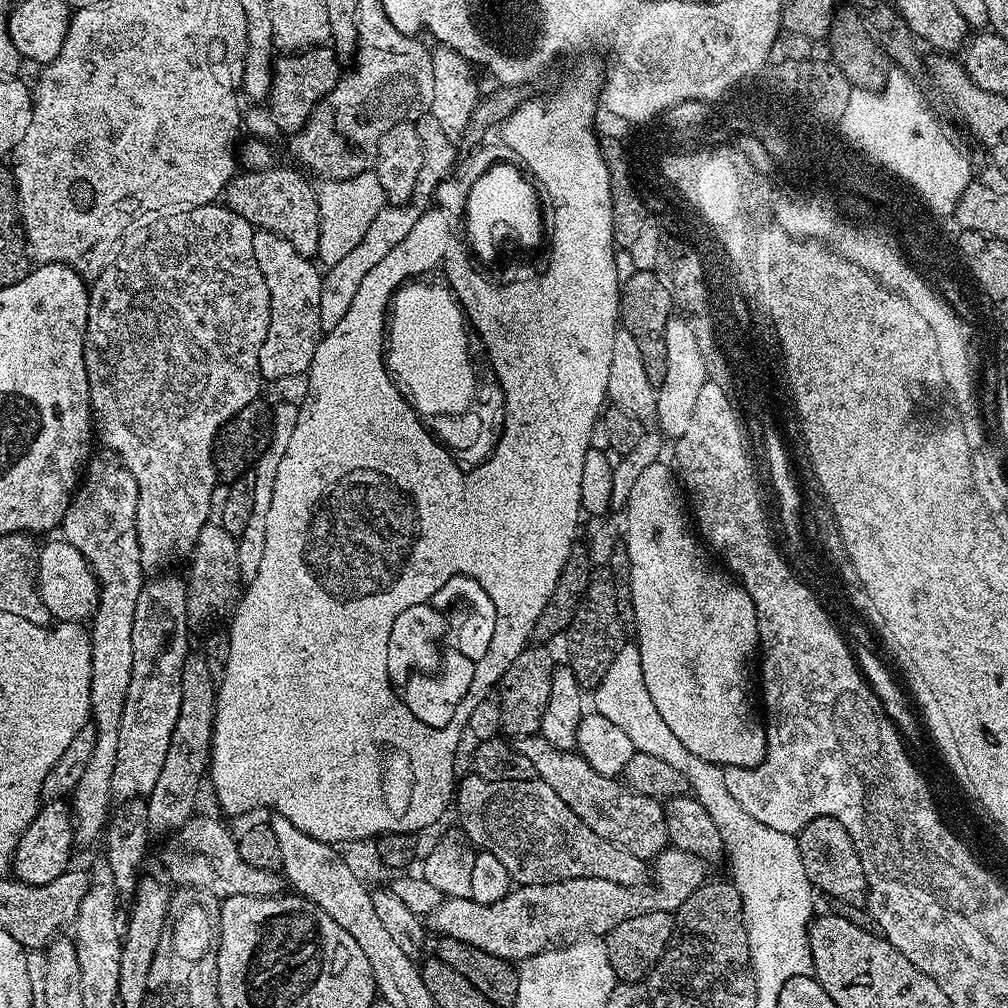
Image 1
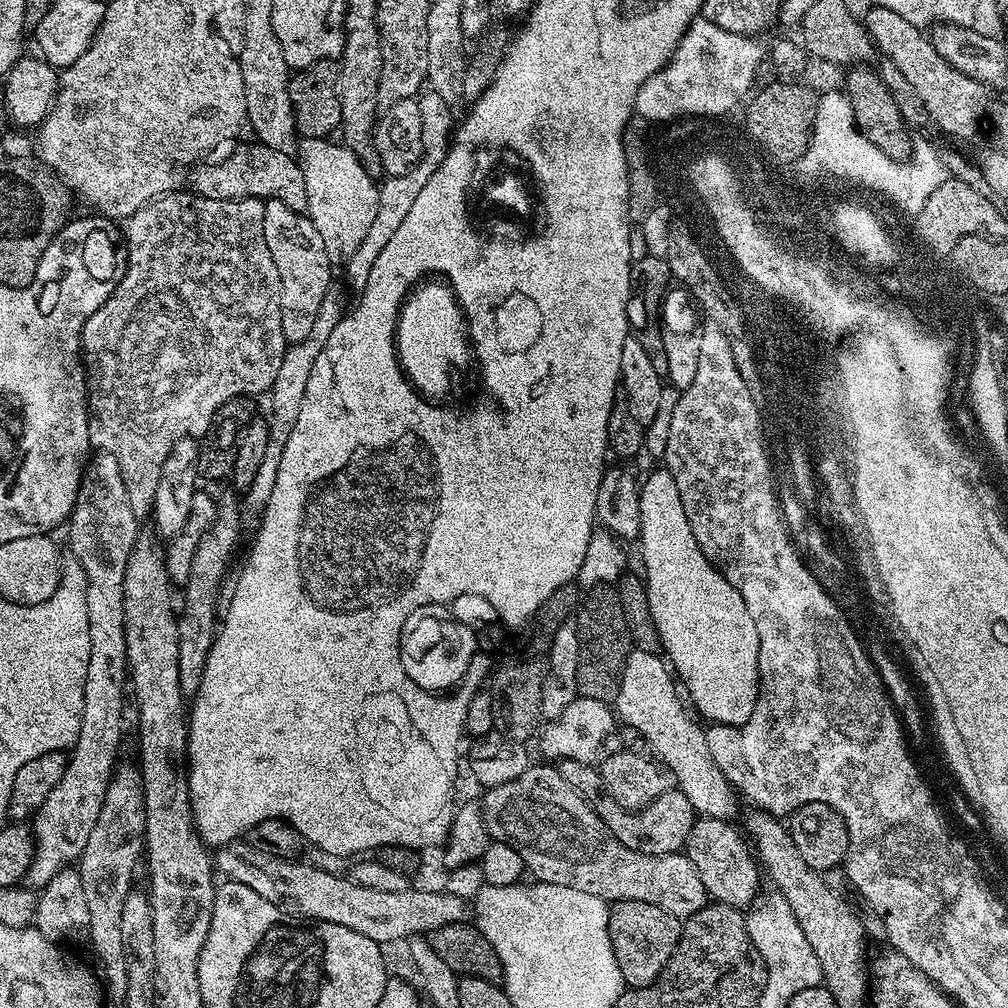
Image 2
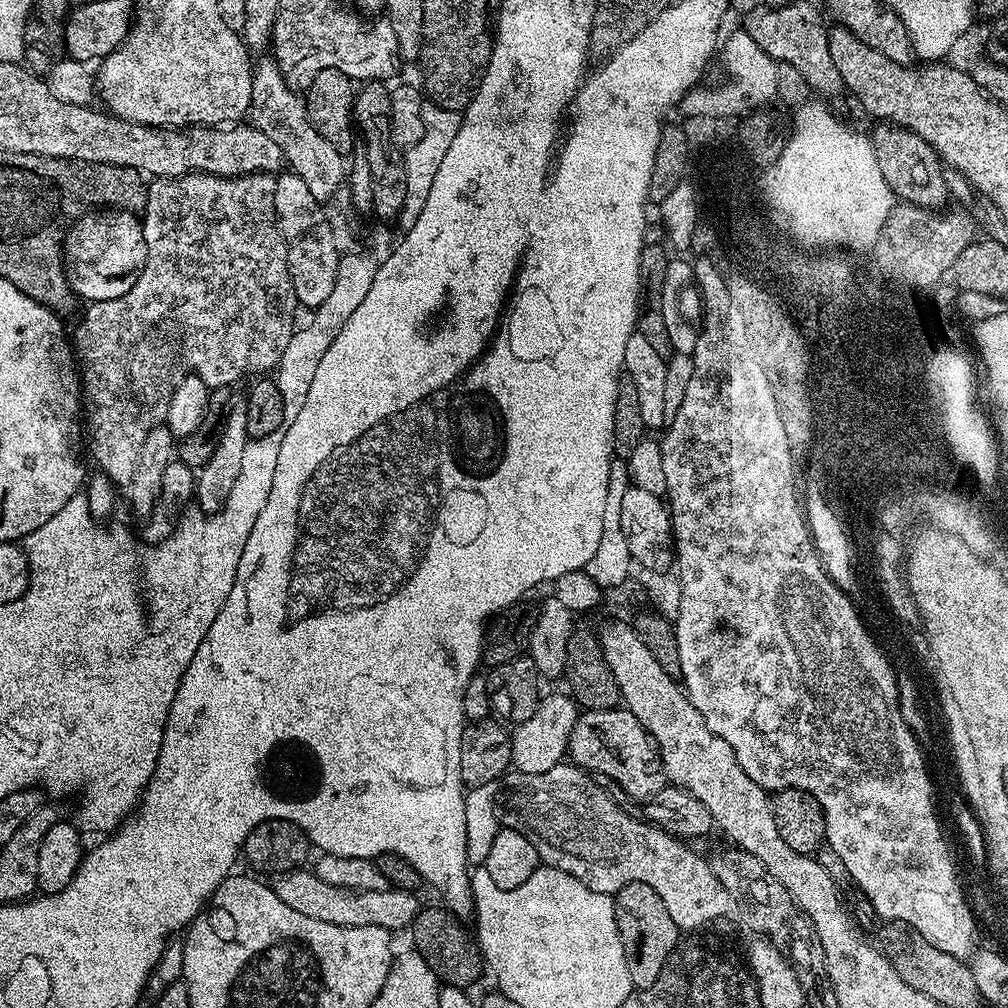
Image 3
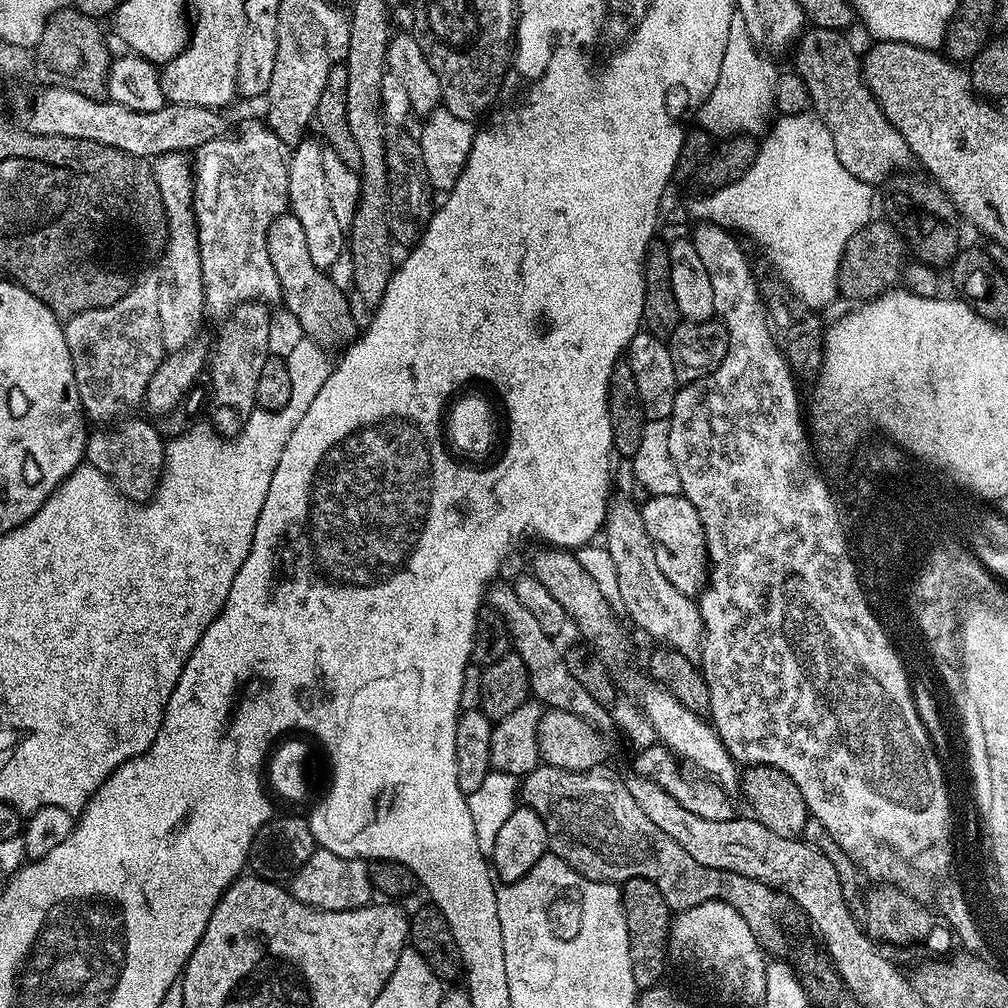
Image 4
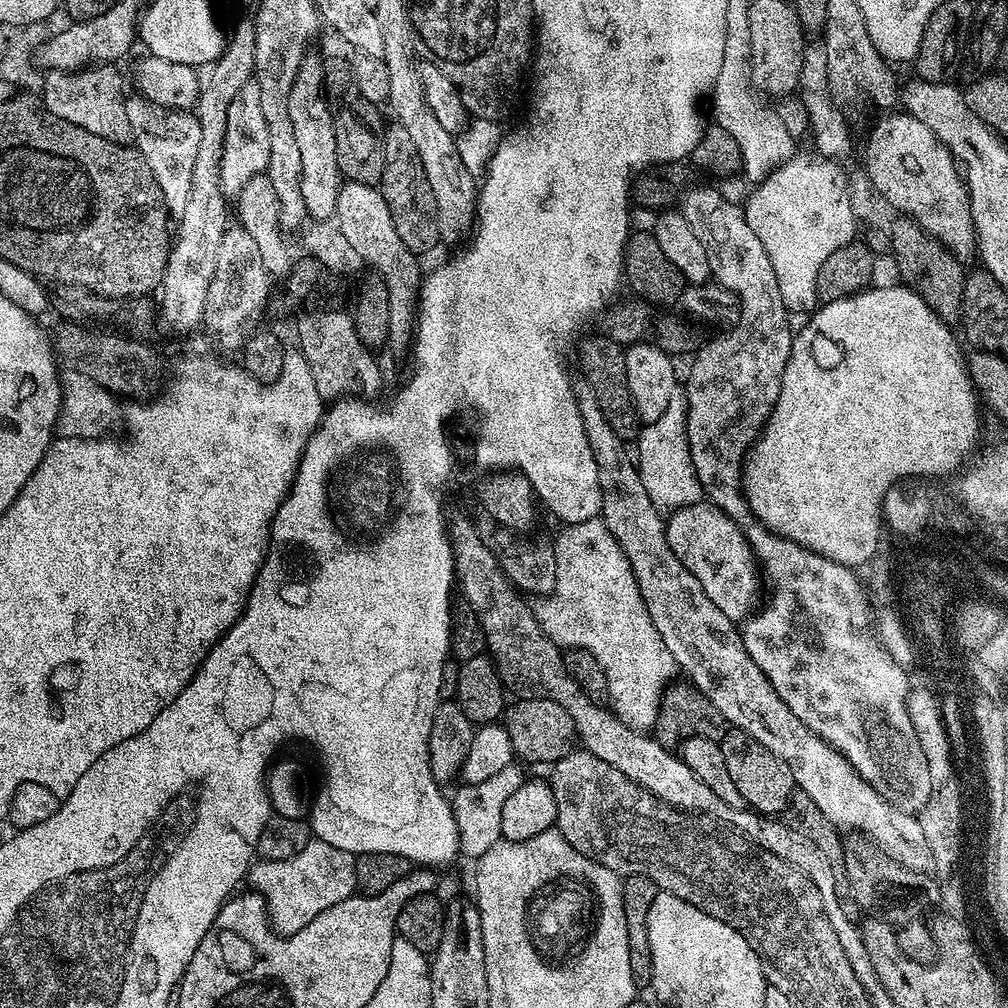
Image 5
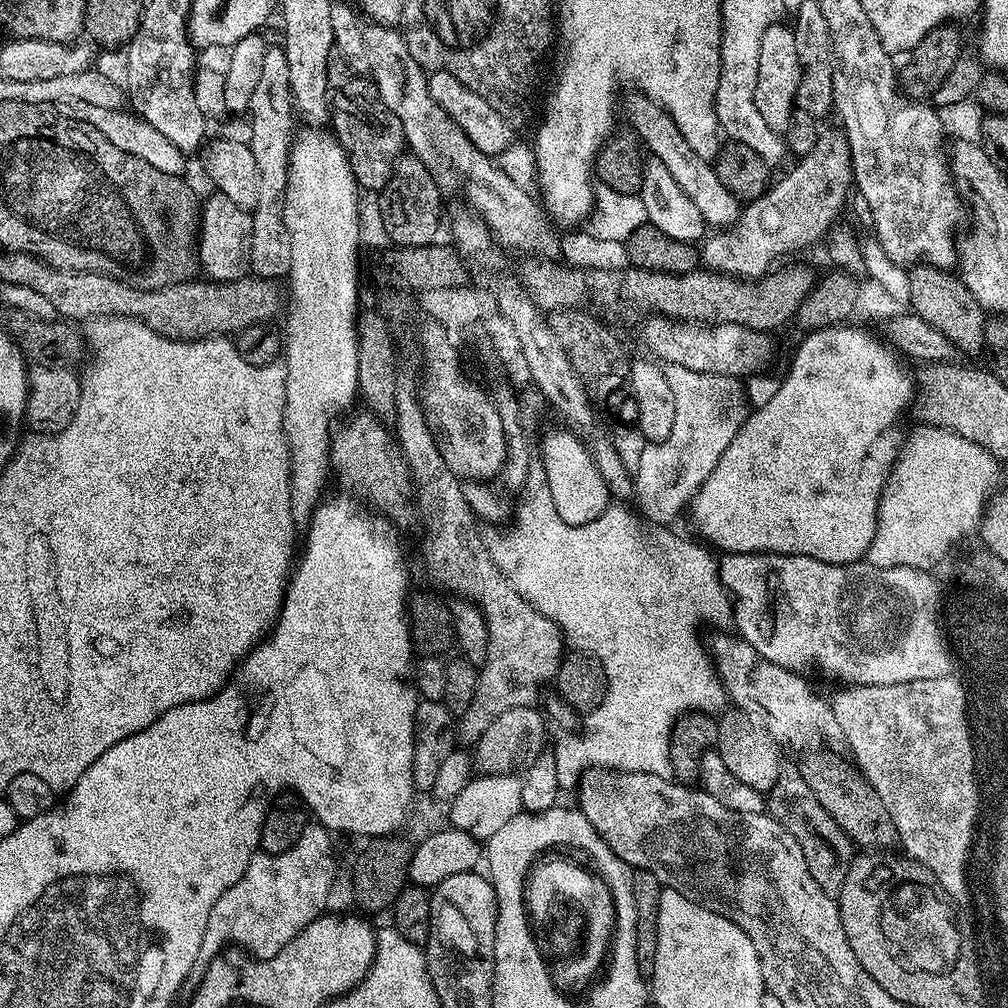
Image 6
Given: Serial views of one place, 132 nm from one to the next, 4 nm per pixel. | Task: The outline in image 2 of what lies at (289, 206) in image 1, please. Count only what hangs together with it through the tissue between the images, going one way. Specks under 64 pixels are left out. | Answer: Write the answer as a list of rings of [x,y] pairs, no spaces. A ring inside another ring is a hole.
[[[259,142],[253,143],[253,145],[253,148],[240,148],[237,152],[230,153],[221,164],[197,163],[191,169],[191,172],[193,171],[192,184],[190,184],[191,191],[198,196],[218,198],[219,200],[241,200],[255,196],[258,200],[267,201],[271,198],[290,206],[290,210],[304,212],[307,209],[306,182],[299,163],[291,155],[288,157],[287,151],[271,148]]]

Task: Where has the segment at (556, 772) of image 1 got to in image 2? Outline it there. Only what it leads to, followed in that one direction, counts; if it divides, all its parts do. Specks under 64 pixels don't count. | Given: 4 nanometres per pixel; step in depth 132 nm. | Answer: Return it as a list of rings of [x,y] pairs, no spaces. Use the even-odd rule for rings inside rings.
[[[562,760],[559,761],[558,767],[562,778],[566,778],[566,782],[570,782],[570,786],[574,786],[576,793],[588,801],[588,805],[600,815],[602,822],[611,830],[614,838],[618,838],[618,842],[622,842],[622,846],[630,846],[630,850],[638,850],[642,854],[661,856],[671,852],[680,852],[687,845],[688,835],[692,827],[696,825],[698,813],[692,808],[689,799],[686,798],[686,794],[679,790],[673,790],[662,794],[657,800],[641,808],[640,811],[629,812],[628,809],[618,806],[618,802],[614,802],[614,798],[610,798],[607,792],[598,790],[598,772],[593,765],[574,762],[573,760]]]

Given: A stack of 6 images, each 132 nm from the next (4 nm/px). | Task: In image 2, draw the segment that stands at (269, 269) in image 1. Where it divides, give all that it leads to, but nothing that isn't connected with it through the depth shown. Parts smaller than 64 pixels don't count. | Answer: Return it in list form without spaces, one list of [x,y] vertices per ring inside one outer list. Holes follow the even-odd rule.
[[[269,199],[264,205],[262,230],[266,234],[266,246],[270,246],[274,266],[278,266],[280,309],[284,315],[282,334],[289,345],[300,343],[311,334],[315,314],[322,306],[322,300],[326,297],[328,289],[333,287],[334,265],[326,256],[322,237],[315,229],[314,222],[304,212],[295,212],[290,210],[290,206]]]

